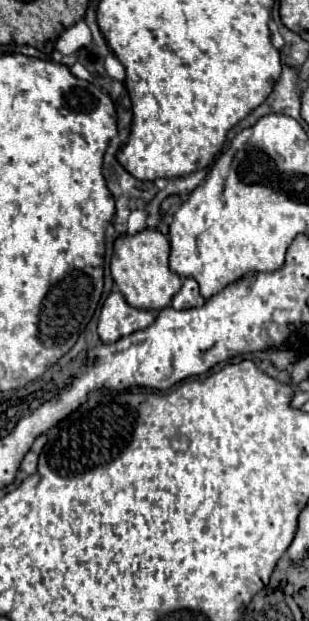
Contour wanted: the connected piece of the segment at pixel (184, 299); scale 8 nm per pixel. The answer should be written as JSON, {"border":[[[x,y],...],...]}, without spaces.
{"border":[[[187,278],[183,280],[183,288],[175,294],[171,306],[175,310],[187,310],[187,308],[197,308],[197,306],[203,306],[205,304],[205,298],[199,294],[199,286],[195,280]]]}

